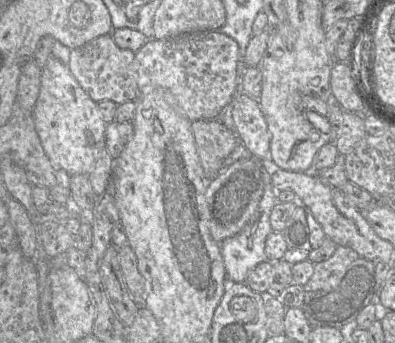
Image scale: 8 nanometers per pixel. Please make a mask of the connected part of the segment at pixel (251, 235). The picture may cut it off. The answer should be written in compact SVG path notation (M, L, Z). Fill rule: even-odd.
M272 182L266 184L259 208L250 222L238 235L227 238L220 244L229 283L245 283L251 270L260 263L269 261L265 243L273 231L270 215L277 202L277 190Z

